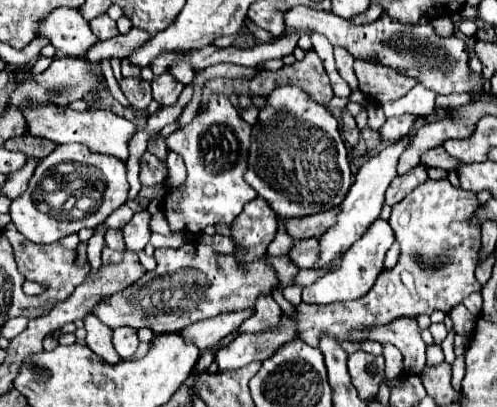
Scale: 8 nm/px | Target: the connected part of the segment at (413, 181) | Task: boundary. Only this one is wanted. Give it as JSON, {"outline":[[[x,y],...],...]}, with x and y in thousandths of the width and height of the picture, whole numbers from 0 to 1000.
{"outline":[[[849,405],[833,410],[833,420],[825,420],[825,425],[809,430],[809,435],[797,435],[797,440],[785,450],[785,459],[777,464],[777,489],[773,489],[773,494],[777,494],[785,509],[797,504],[797,499],[809,494],[825,469],[833,469],[841,455],[849,455],[857,440],[861,440],[857,410],[849,410]]]}

